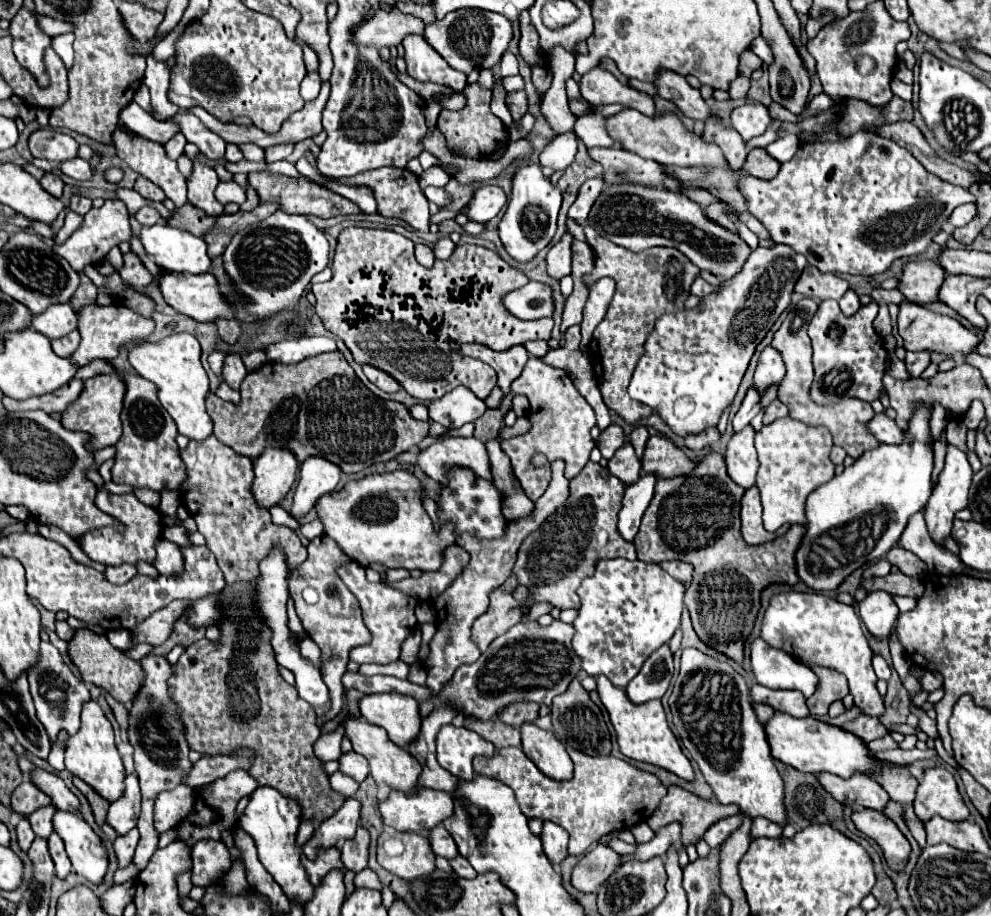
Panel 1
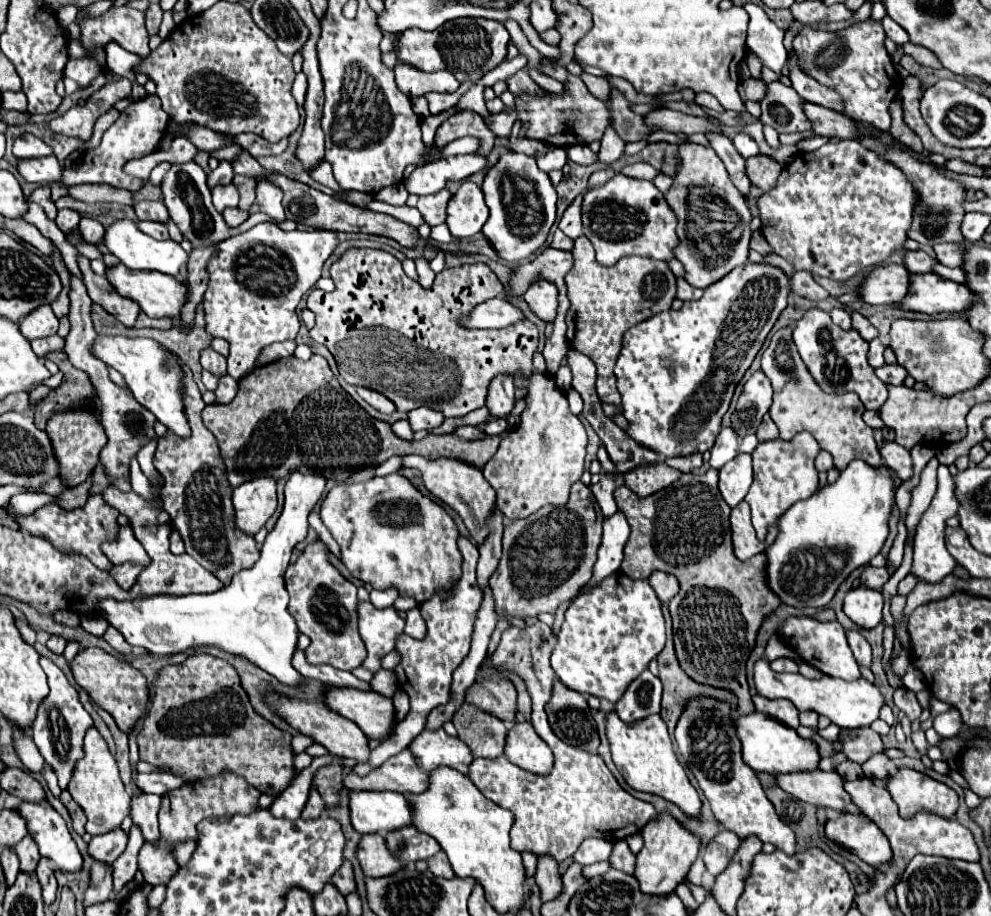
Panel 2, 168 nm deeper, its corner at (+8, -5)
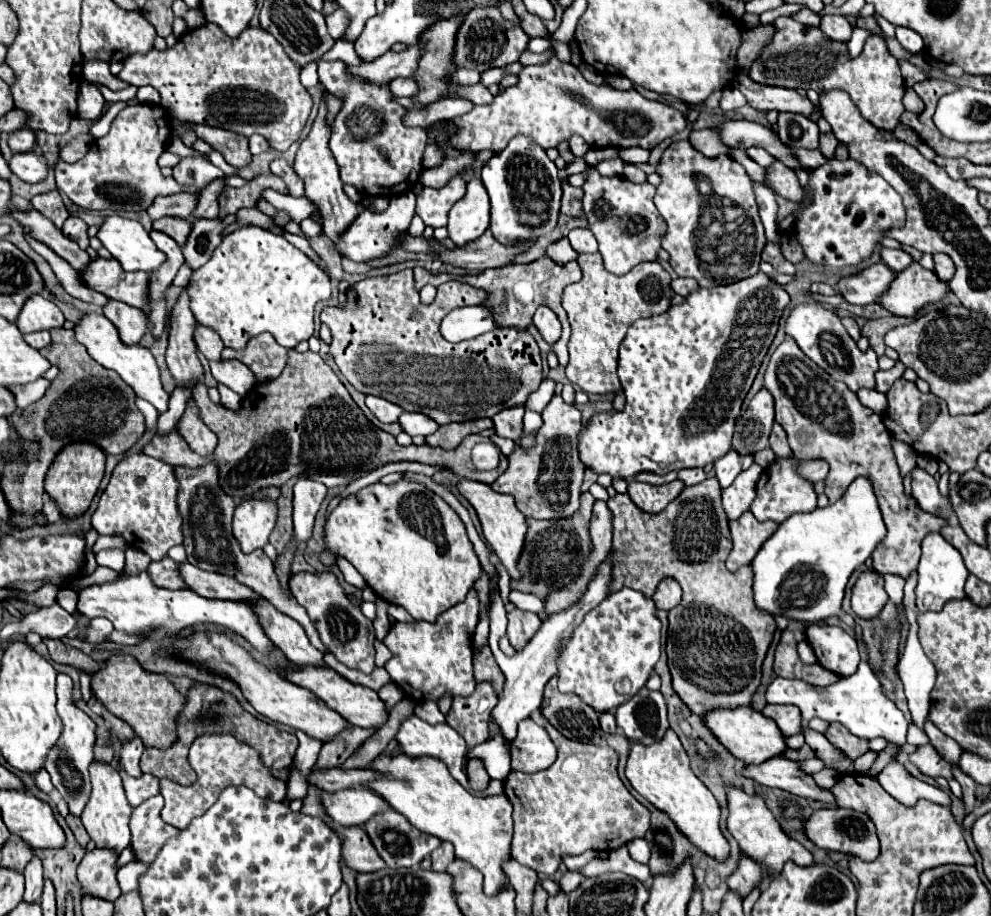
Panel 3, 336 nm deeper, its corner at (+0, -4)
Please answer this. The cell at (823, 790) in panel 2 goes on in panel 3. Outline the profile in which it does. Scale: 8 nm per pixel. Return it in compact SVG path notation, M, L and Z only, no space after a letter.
M782 756L770 758L770 760L766 760L766 764L744 766L742 776L750 778L762 786L768 786L768 788L788 790L802 798L834 802L834 796L828 790L820 790L808 774L798 770L798 762L782 758Z

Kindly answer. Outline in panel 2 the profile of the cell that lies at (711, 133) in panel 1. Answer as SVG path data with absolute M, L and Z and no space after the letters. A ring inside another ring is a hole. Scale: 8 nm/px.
M698 143L680 145L680 169L674 179L674 185L664 193L668 205L678 215L678 237L680 245L674 249L676 259L686 269L686 281L692 287L710 287L734 267L748 261L748 233L744 229L750 225L750 211L746 201L734 183L730 181L722 159L714 153L712 147ZM696 189L708 189L710 193L696 193ZM710 233L718 233L710 237ZM734 243L734 247L732 247Z

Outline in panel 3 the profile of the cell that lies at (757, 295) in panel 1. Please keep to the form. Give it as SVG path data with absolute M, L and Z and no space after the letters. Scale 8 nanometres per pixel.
M758 272L756 276L748 278L748 280L740 280L728 286L714 286L714 288L698 288L694 290L694 294L690 292L682 304L678 306L670 306L668 312L658 314L654 318L644 318L634 322L628 328L626 338L620 344L620 360L618 360L618 376L620 376L620 384L624 386L624 394L626 394L626 406L618 412L618 410L610 410L604 414L594 414L586 428L580 430L578 434L578 456L582 460L582 464L590 470L594 470L596 474L610 474L612 478L624 478L624 480L632 480L636 474L640 472L654 472L654 474L668 474L672 470L682 470L682 468L704 468L706 464L716 462L720 456L724 456L726 452L730 452L730 442L732 442L732 432L734 432L734 422L740 414L740 406L742 400L746 396L746 392L750 390L758 368L776 336L778 330L778 320L782 316L782 310L788 306L790 296L784 292L782 286L778 286L776 282L772 282L766 274Z

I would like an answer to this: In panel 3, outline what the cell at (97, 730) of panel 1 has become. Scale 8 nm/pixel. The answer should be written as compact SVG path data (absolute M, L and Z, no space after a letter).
M92 762L90 764L90 780L92 780L92 794L90 800L82 812L82 824L90 838L96 842L96 848L110 848L116 854L120 854L124 848L130 846L130 828L128 820L132 814L132 806L128 804L124 796L122 778L118 772L112 770L108 764Z

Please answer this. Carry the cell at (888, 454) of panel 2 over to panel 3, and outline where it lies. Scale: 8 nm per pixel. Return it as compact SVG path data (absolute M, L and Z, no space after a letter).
M914 468L912 470L912 496L916 498L918 506L934 516L940 516L944 520L952 518L952 506L948 502L948 498L944 498L938 492L936 480L924 472L922 468Z

